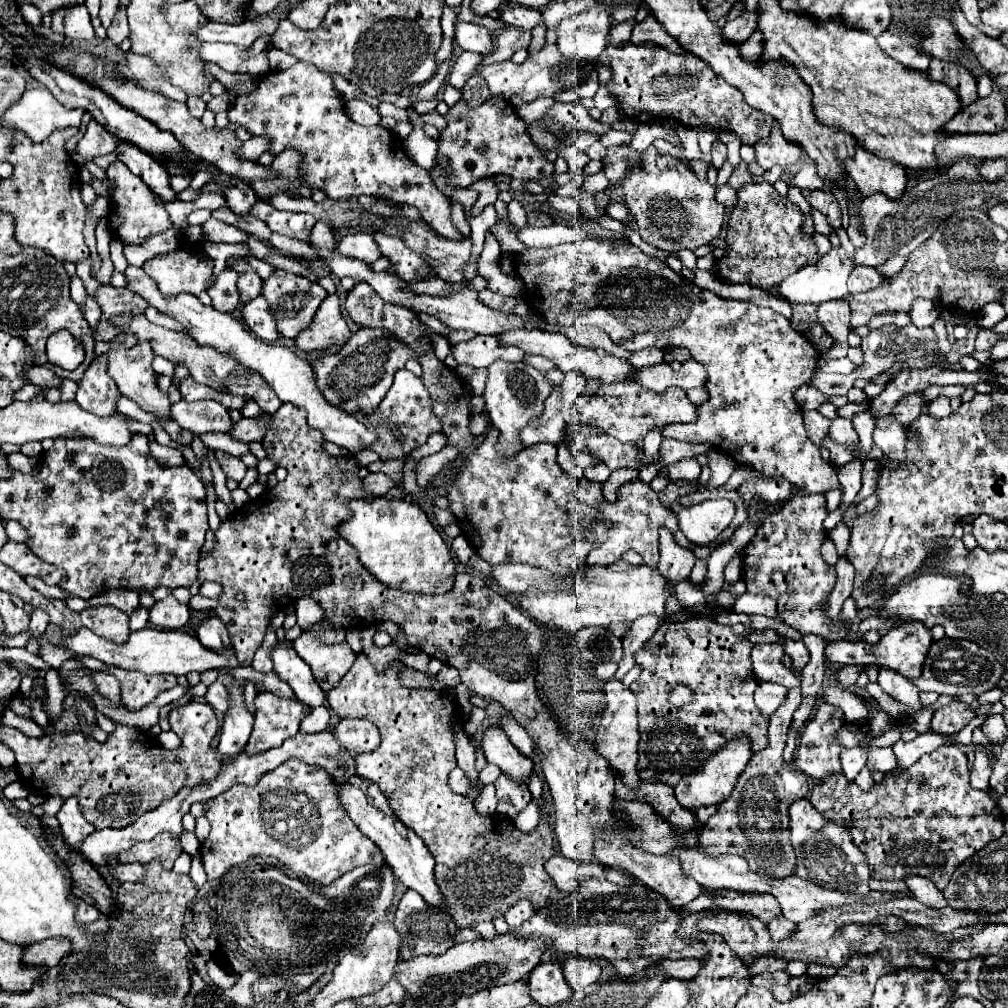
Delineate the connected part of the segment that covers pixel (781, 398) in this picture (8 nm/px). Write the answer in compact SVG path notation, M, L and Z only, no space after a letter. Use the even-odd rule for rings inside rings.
M589 238L553 248L525 248L517 258L517 274L523 280L525 298L549 324L597 326L605 330L617 346L631 352L647 346L661 350L681 346L707 368L709 380L705 386L709 390L709 400L699 406L697 420L691 424L665 426L665 438L683 440L689 444L707 444L711 448L717 446L735 462L753 466L765 476L781 474L785 480L799 486L803 496L839 488L835 468L831 462L821 458L819 448L807 438L801 408L793 398L795 390L813 378L819 354L803 334L789 326L787 318L779 316L771 308L759 308L751 302L725 300L695 284L687 284L667 264L649 258L637 246L625 242ZM633 268L645 270L647 278L643 282L629 280L629 270Z

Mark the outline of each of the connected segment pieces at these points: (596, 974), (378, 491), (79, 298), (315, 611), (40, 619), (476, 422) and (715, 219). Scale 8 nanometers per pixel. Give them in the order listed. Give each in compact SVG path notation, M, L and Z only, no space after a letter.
M571 956L563 964L563 970L565 970L565 978L567 978L569 986L575 992L579 992L591 984L599 984L599 980L601 980L601 966L595 960Z
M377 472L377 474L367 474L367 476L365 476L365 484L367 484L367 488L371 488L371 492L373 492L375 496L385 496L385 492L387 492L389 488L393 488L393 486L397 484L397 480L389 478L389 476L383 474L383 472Z
M73 276L71 278L71 298L79 304L79 308L85 312L85 288L83 288L83 284L81 284L81 280L77 278L77 276Z
M301 598L295 602L295 614L297 614L297 624L303 630L309 630L313 624L317 624L321 620L319 604L309 598Z
M33 608L33 612L31 612L31 626L27 628L27 634L29 636L39 636L47 628L47 624L49 624L49 616L45 614L45 610Z
M473 414L471 416L471 424L469 424L469 428L471 428L471 434L473 436L481 436L481 434L485 434L485 430L487 430L487 418L483 416L483 414Z
M611 146L603 158L603 172L611 182L605 188L605 206L597 204L597 194L579 192L573 198L585 220L607 216L609 204L623 204L633 214L643 242L669 252L685 248L695 250L719 236L725 206L715 200L715 186L711 186L707 180L699 180L695 172L679 158L661 154L655 146L645 152L637 152L631 146Z

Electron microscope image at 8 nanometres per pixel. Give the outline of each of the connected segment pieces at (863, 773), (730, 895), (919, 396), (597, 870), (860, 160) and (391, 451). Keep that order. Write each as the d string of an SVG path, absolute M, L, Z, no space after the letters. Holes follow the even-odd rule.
M866 767L859 772L854 782L866 792L872 790L876 784Z
M713 890L711 894L715 896L717 908L759 918L763 924L769 924L769 920L775 920L777 916L781 916L781 908L777 900L769 894L747 894L733 892L733 890Z
M915 392L915 394L905 396L905 398L895 406L893 416L895 416L901 424L909 426L913 420L917 420L917 416L919 416L925 408L929 408L929 404L931 404L931 402L923 396L923 392Z
M555 852L547 862L545 862L545 872L551 876L555 886L565 892L573 894L577 892L577 878L583 876L597 876L603 878L603 864L577 864L573 860L567 860L559 852Z
M857 146L853 160L849 160L849 176L855 180L863 196L881 192L889 198L899 198L907 184L907 172L901 164L879 158L861 146Z
M401 368L401 370L395 374L395 382L393 382L393 386L389 388L387 396L381 400L379 408L375 410L375 414L365 416L365 414L357 412L355 418L357 418L357 420L363 420L363 424L365 424L367 428L373 428L373 432L377 432L379 440L377 440L377 444L373 444L373 450L383 456L381 460L401 460L401 458L403 458L405 454L409 454L413 448L425 444L431 434L441 432L441 418L433 414L433 400L431 400L431 396L429 396L429 392L425 390L423 380L421 380L419 376L415 376L413 372L409 372L407 368ZM385 422L395 424L395 426L401 430L401 434L405 436L405 440L403 440L403 442L397 442L397 438L393 438L391 432L385 432L385 426L381 426L381 424L385 424Z

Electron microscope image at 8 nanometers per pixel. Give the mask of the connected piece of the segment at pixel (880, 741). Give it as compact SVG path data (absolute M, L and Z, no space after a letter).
M890 730L879 738L872 738L869 746L892 747L900 740L901 733L898 730Z

